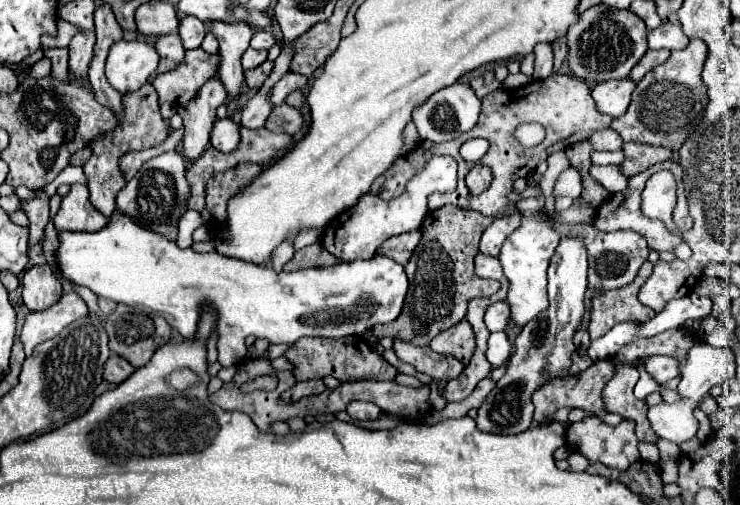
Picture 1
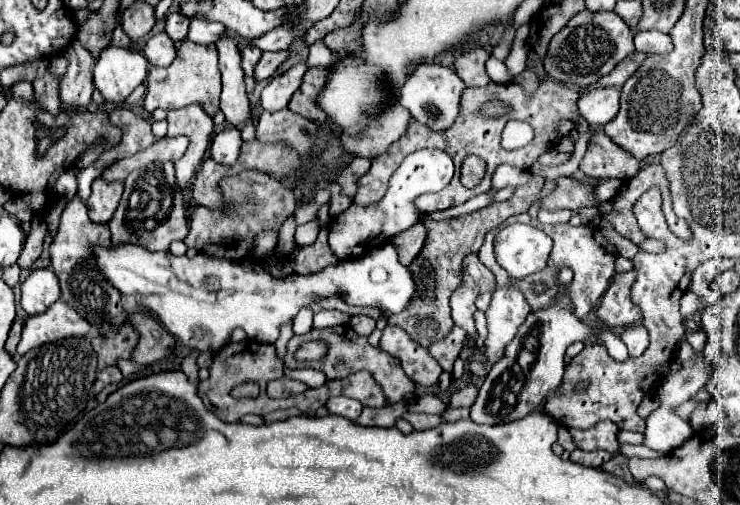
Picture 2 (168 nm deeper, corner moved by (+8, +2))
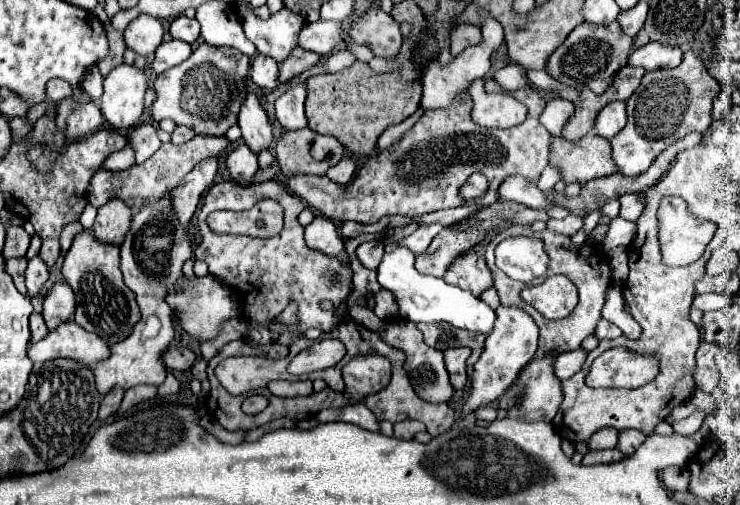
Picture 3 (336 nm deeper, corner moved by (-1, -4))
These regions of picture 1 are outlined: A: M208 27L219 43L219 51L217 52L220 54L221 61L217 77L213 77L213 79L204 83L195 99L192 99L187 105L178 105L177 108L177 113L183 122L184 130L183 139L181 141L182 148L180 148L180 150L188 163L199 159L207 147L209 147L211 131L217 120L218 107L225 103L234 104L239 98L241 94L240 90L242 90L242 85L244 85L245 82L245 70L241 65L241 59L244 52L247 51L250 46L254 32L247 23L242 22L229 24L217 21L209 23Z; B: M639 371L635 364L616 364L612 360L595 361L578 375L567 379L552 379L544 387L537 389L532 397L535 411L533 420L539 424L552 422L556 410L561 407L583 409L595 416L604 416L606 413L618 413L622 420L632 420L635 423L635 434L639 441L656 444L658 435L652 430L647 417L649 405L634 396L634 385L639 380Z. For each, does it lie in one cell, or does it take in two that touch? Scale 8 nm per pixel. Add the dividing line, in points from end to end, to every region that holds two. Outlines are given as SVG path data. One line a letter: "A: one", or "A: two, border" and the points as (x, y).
A: two, border (218, 75), (225, 89), (227, 102)
B: two, border (616, 364), (613, 374), (601, 390), (603, 408), (607, 412)

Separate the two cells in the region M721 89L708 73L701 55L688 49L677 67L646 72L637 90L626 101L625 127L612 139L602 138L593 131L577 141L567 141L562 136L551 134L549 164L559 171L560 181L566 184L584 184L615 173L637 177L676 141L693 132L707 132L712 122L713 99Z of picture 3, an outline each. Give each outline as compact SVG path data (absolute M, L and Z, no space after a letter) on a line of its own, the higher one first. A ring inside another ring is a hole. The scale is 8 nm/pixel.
M691 49L674 68L646 72L641 84L626 101L627 123L609 140L617 173L637 177L649 169L655 158L667 147L693 132L706 133L712 122L713 99L722 87L708 73L702 57Z
M593 131L585 134L577 141L567 141L562 136L551 134L549 142L549 164L557 169L560 181L566 184L584 184L592 179L606 177L617 173L617 167L612 158L612 149L609 140L602 138Z

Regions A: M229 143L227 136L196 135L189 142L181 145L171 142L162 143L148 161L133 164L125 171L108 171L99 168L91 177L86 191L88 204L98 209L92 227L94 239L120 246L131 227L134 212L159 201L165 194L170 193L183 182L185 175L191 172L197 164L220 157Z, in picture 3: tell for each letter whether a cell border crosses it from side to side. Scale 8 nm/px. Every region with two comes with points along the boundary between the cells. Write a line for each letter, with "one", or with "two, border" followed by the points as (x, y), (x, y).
A: two, border (98, 209), (111, 198), (119, 198), (133, 212)

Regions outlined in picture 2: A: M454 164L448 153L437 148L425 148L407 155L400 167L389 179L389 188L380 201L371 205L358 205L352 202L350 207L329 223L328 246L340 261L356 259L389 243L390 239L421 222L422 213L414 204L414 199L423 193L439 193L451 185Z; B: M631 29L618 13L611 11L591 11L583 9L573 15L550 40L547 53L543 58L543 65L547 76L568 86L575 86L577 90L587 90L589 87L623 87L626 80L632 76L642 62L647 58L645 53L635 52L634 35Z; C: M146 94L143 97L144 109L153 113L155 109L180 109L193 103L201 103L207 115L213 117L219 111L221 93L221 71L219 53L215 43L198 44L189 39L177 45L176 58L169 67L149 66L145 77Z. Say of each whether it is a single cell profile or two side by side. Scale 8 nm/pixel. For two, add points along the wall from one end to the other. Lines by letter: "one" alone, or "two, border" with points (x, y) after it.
A: one
B: two, border (635, 52), (626, 56), (610, 72), (602, 76), (595, 85)
C: one

